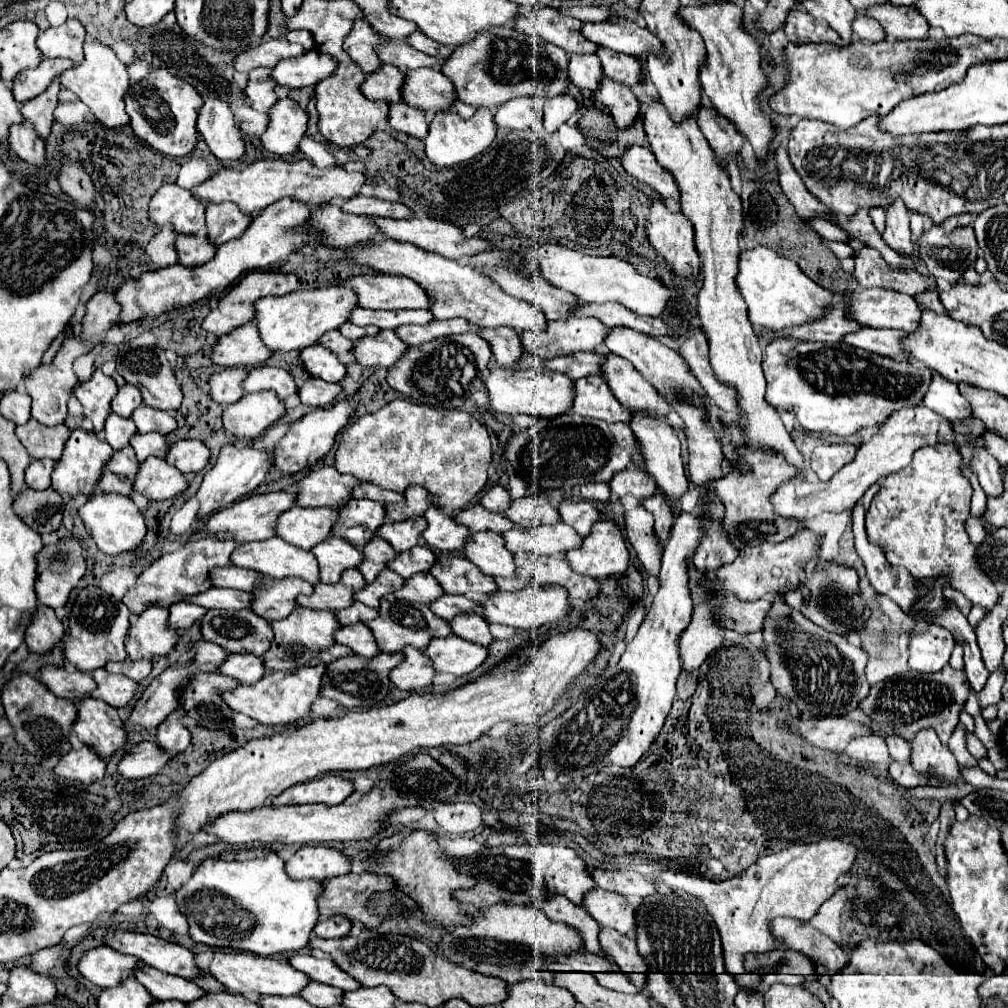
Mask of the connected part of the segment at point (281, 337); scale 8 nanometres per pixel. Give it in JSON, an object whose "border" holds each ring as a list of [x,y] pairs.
{"border":[[[345,286],[297,290],[293,294],[257,300],[255,320],[257,320],[261,340],[273,352],[277,350],[289,352],[289,350],[303,350],[307,346],[317,344],[325,332],[337,330],[343,322],[347,322],[351,316],[351,310],[357,306],[359,306],[357,294]]]}

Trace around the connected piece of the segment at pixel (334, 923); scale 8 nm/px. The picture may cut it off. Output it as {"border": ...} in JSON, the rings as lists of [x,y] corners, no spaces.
{"border":[[[327,918],[315,926],[315,934],[321,938],[345,938],[351,932],[351,922],[343,918]]]}

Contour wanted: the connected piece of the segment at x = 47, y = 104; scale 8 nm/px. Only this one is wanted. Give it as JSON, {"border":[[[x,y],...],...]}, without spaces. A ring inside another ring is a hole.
{"border":[[[53,82],[53,86],[49,86],[49,90],[45,90],[45,94],[39,94],[37,98],[25,102],[21,106],[21,114],[33,124],[35,132],[39,134],[39,138],[47,140],[51,134],[51,126],[55,122],[53,110],[57,108],[57,94],[59,94],[59,82]]]}

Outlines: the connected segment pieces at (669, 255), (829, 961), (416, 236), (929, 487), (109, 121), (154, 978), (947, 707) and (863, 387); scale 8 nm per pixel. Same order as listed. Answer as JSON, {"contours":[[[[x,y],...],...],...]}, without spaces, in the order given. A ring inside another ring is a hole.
{"contours":[[[[657,198],[651,202],[645,232],[655,250],[673,266],[675,274],[691,276],[699,272],[701,260],[695,250],[693,224],[681,212],[669,212],[665,200]]],[[[773,918],[769,922],[769,930],[773,938],[779,940],[785,948],[799,950],[811,960],[819,958],[821,964],[829,968],[829,974],[843,970],[843,966],[849,962],[849,956],[839,948],[839,944],[811,928],[809,922],[795,918]]],[[[371,216],[373,224],[379,228],[381,234],[385,234],[385,238],[391,238],[391,240],[397,240],[397,242],[409,242],[421,250],[427,250],[427,252],[435,252],[435,254],[441,254],[445,258],[451,258],[451,260],[465,260],[469,254],[477,254],[481,250],[491,250],[493,246],[487,242],[487,240],[481,240],[481,238],[467,238],[463,236],[463,232],[449,224],[449,222],[437,222],[433,218],[409,218],[409,220],[393,220],[393,218],[377,218],[377,216]]],[[[957,442],[923,446],[909,466],[883,480],[867,512],[867,534],[871,544],[883,548],[891,564],[905,566],[917,580],[945,576],[973,604],[991,610],[999,600],[999,590],[979,568],[977,548],[965,532],[971,494],[973,488],[961,474]]],[[[85,42],[85,62],[77,64],[73,70],[67,70],[67,74],[61,74],[59,82],[77,94],[81,102],[85,102],[91,110],[91,114],[107,128],[121,128],[129,124],[129,116],[125,112],[125,92],[129,90],[129,74],[127,66],[115,56],[115,52],[109,46],[103,46],[101,42]]],[[[141,966],[137,970],[137,980],[157,998],[157,1000],[179,1000],[179,1002],[193,1002],[205,992],[191,980],[161,972],[151,966]]],[[[945,666],[941,674],[913,674],[905,672],[901,676],[893,676],[885,682],[879,682],[871,688],[865,702],[861,702],[861,710],[869,714],[873,734],[901,734],[903,738],[913,738],[917,730],[925,726],[935,728],[937,736],[943,744],[947,744],[955,726],[959,724],[959,714],[969,698],[969,682],[963,670],[953,670]]],[[[781,340],[767,344],[765,350],[765,378],[767,378],[767,402],[775,408],[785,408],[797,416],[797,422],[811,432],[827,432],[833,436],[851,436],[869,426],[881,426],[893,412],[901,408],[919,406],[929,382],[931,370],[911,360],[893,360],[873,352],[857,350],[849,344],[835,342],[793,342]]]]}

